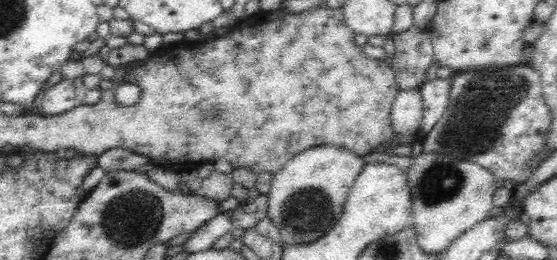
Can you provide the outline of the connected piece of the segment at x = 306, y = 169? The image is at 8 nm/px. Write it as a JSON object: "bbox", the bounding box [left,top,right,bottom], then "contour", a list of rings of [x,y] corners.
{"bbox":[266,145,365,244],"contour":[[[333,145],[309,148],[288,160],[285,166],[273,175],[269,192],[266,194],[268,196],[267,217],[279,229],[283,244],[311,243],[333,229],[342,216],[347,194],[365,163],[364,157]]]}

